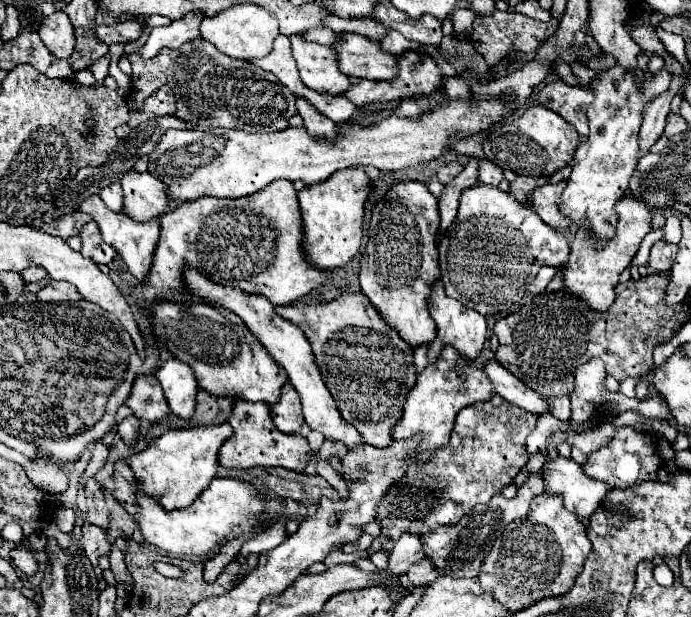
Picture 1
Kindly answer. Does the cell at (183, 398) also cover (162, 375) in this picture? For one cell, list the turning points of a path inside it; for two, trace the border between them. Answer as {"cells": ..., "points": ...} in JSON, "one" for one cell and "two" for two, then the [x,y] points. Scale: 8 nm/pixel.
{"cells":"one","points":[[177,387]]}

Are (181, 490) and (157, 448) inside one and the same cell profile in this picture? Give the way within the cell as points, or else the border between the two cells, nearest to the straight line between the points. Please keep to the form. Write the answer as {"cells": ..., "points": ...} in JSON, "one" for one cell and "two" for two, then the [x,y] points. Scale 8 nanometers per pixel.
{"cells":"one","points":[[176,466]]}

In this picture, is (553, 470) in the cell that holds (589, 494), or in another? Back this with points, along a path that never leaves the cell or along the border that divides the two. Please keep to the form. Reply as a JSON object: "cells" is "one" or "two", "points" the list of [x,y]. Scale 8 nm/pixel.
{"cells":"one","points":[[569,487]]}

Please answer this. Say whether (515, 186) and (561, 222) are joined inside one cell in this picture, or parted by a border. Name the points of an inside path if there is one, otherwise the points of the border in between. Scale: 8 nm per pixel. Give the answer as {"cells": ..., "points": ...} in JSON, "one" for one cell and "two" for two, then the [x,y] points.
{"cells":"two","points":[[529,206],[529,198],[531,197],[531,194],[536,189],[539,189],[542,185],[548,184],[550,182]]}

